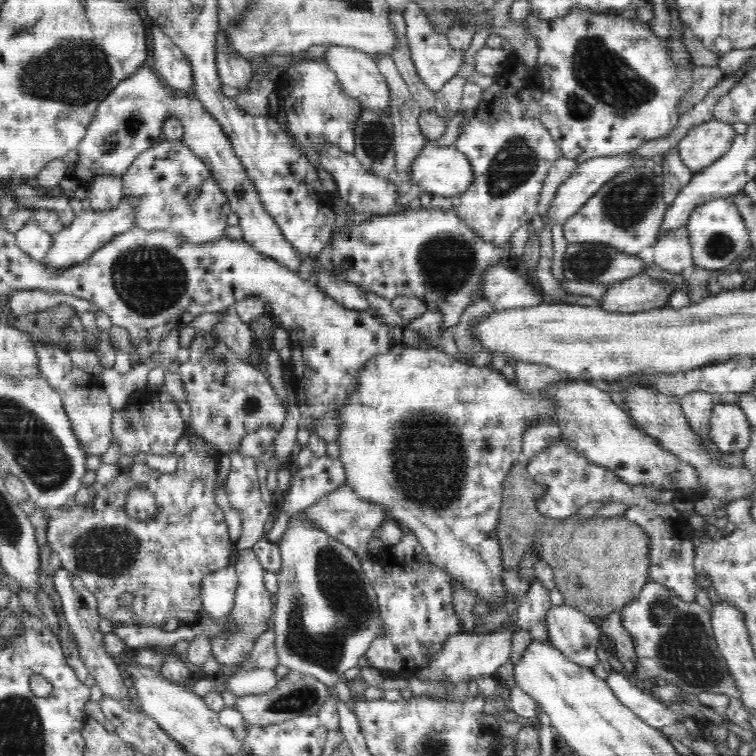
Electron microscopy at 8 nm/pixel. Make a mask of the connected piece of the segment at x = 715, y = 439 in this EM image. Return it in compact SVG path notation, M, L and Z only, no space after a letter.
M721 402L714 405L708 436L720 451L735 453L746 450L752 433L742 407Z

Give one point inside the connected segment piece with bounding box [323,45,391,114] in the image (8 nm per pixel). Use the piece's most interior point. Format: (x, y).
(357, 72)

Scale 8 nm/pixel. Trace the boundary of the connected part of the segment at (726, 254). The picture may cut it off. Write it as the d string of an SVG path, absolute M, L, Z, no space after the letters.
M731 197L714 198L697 206L691 212L686 228L692 248L693 266L696 267L728 271L750 249L749 231Z

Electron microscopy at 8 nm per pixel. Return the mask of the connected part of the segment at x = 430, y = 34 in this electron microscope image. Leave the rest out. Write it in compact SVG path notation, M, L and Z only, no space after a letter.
M408 2L402 14L406 25L407 44L410 49L412 63L416 67L418 75L424 81L424 85L428 86L431 92L436 92L450 78L454 78L458 74L458 70L464 64L465 52L452 48L448 42L447 35L434 30L434 25L416 3Z

